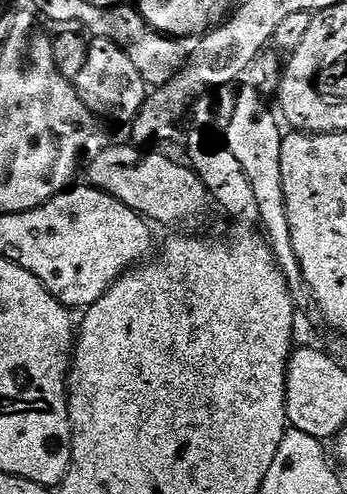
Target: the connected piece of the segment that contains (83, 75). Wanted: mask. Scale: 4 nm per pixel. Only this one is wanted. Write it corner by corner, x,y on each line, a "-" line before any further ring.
93,39
88,46
86,63
74,81
78,98
101,121
117,120
124,126
131,125
140,113
140,107
150,95
149,85
144,83
142,74
134,67
134,62
114,42

